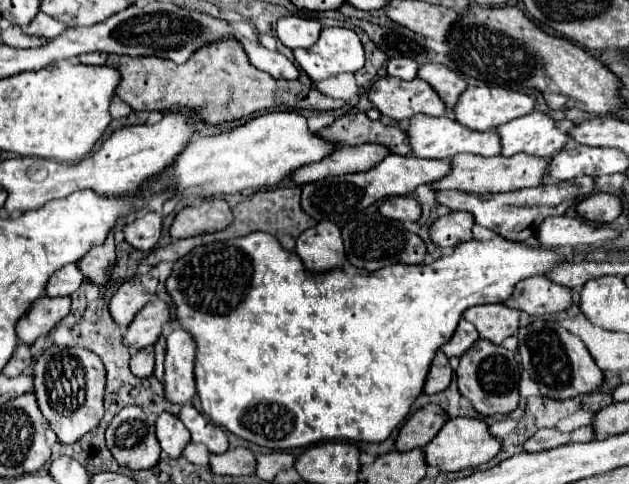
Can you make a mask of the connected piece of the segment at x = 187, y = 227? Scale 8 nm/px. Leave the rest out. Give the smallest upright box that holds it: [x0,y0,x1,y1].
[170,201,234,239]

